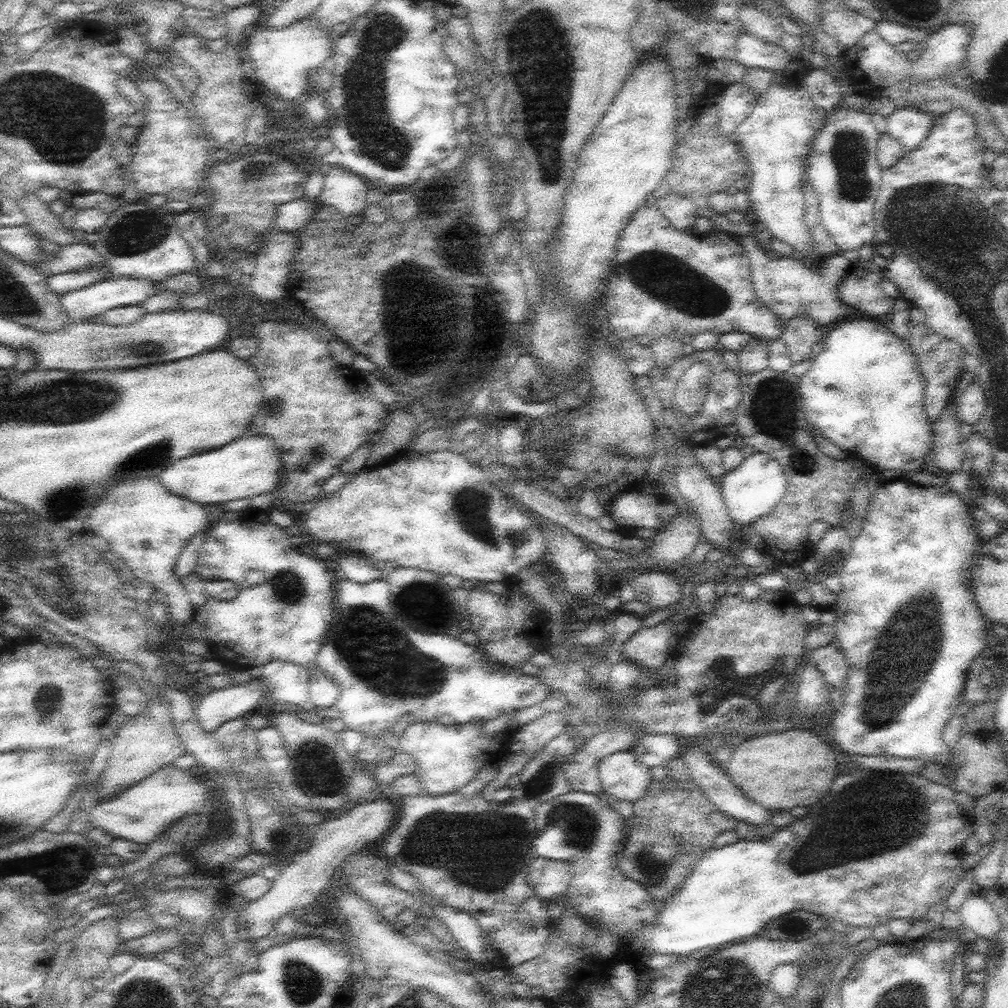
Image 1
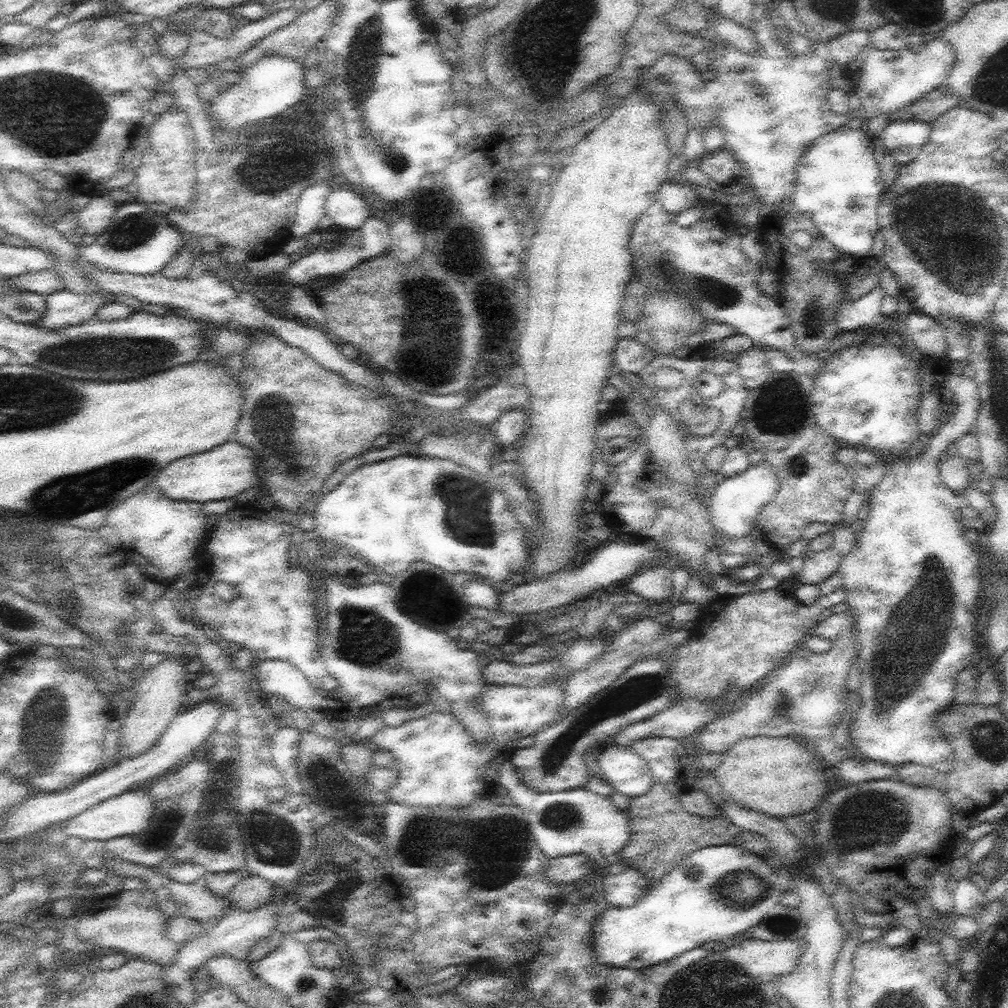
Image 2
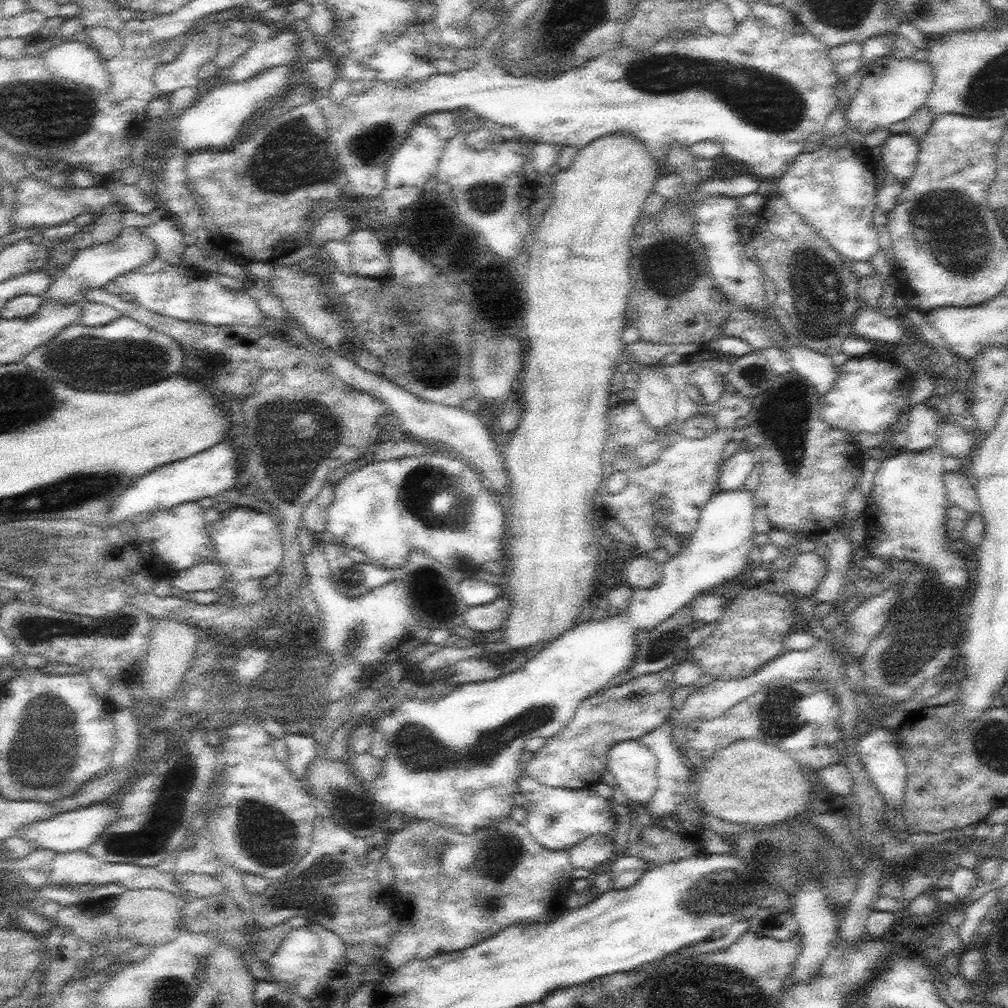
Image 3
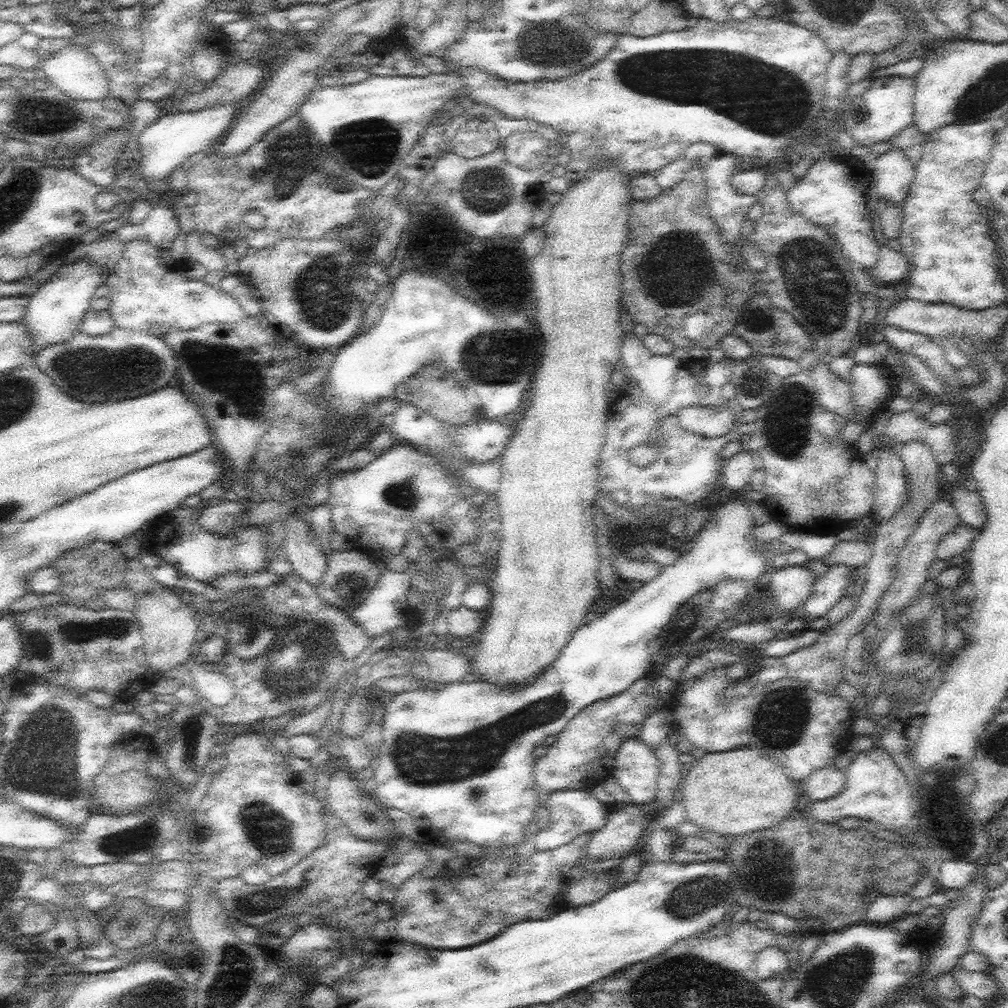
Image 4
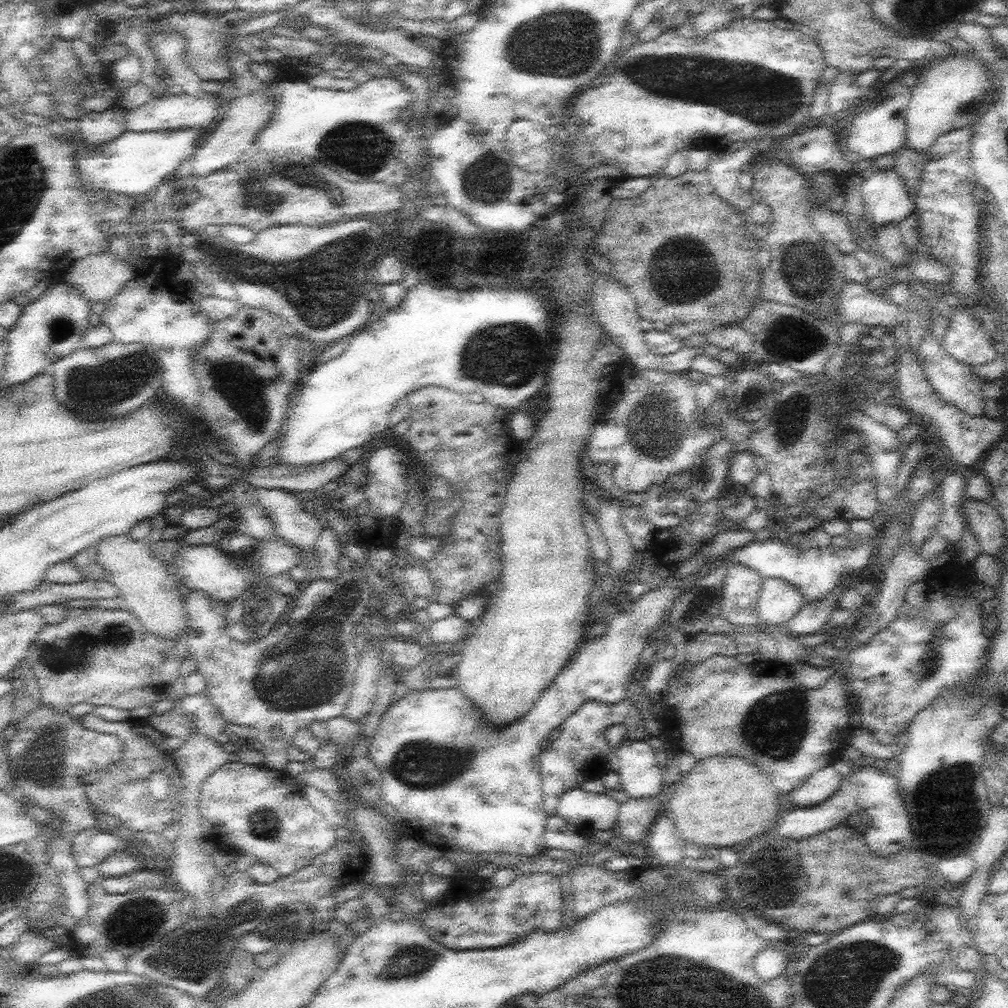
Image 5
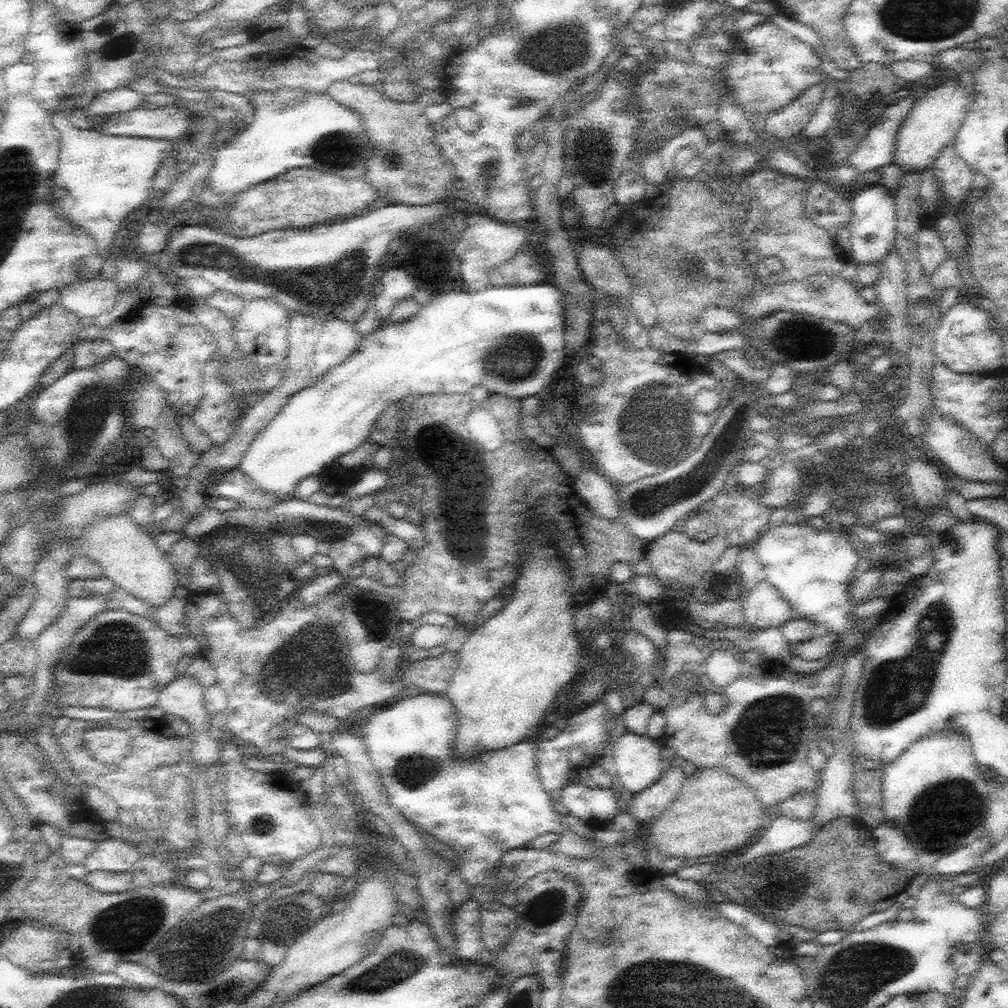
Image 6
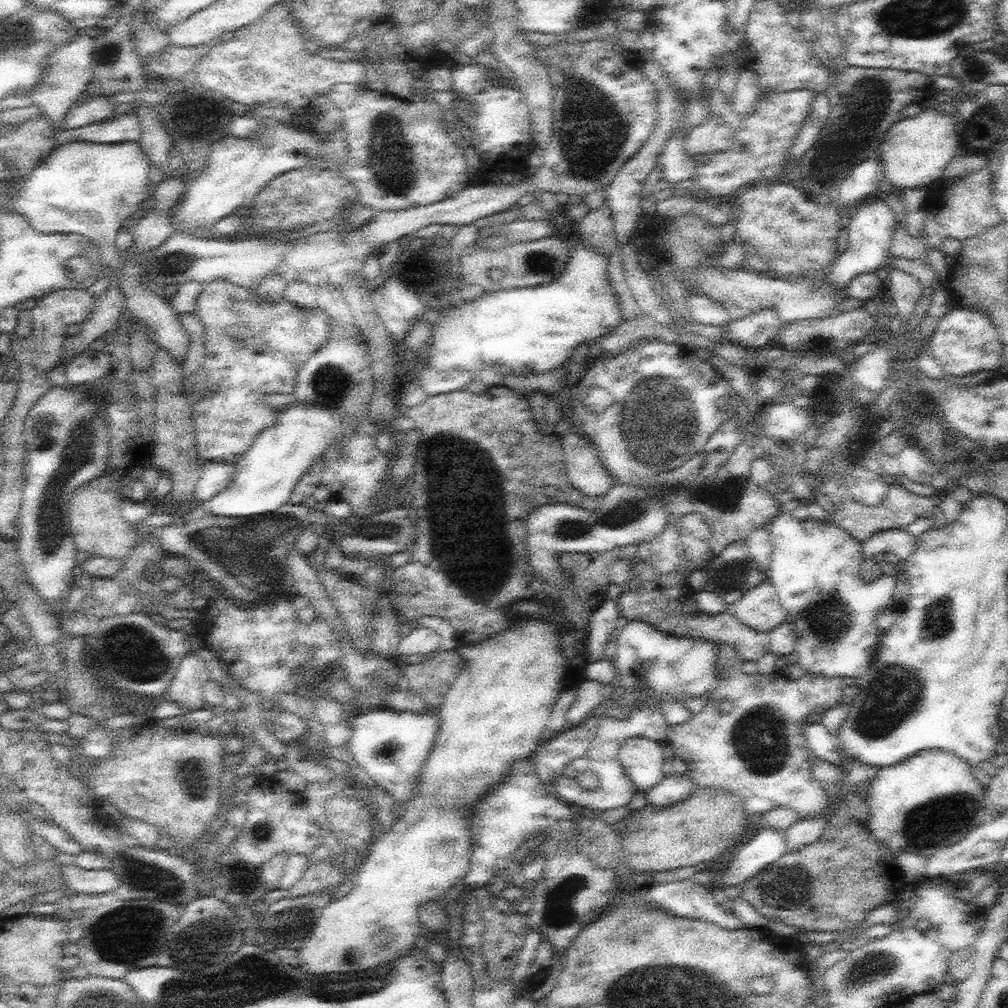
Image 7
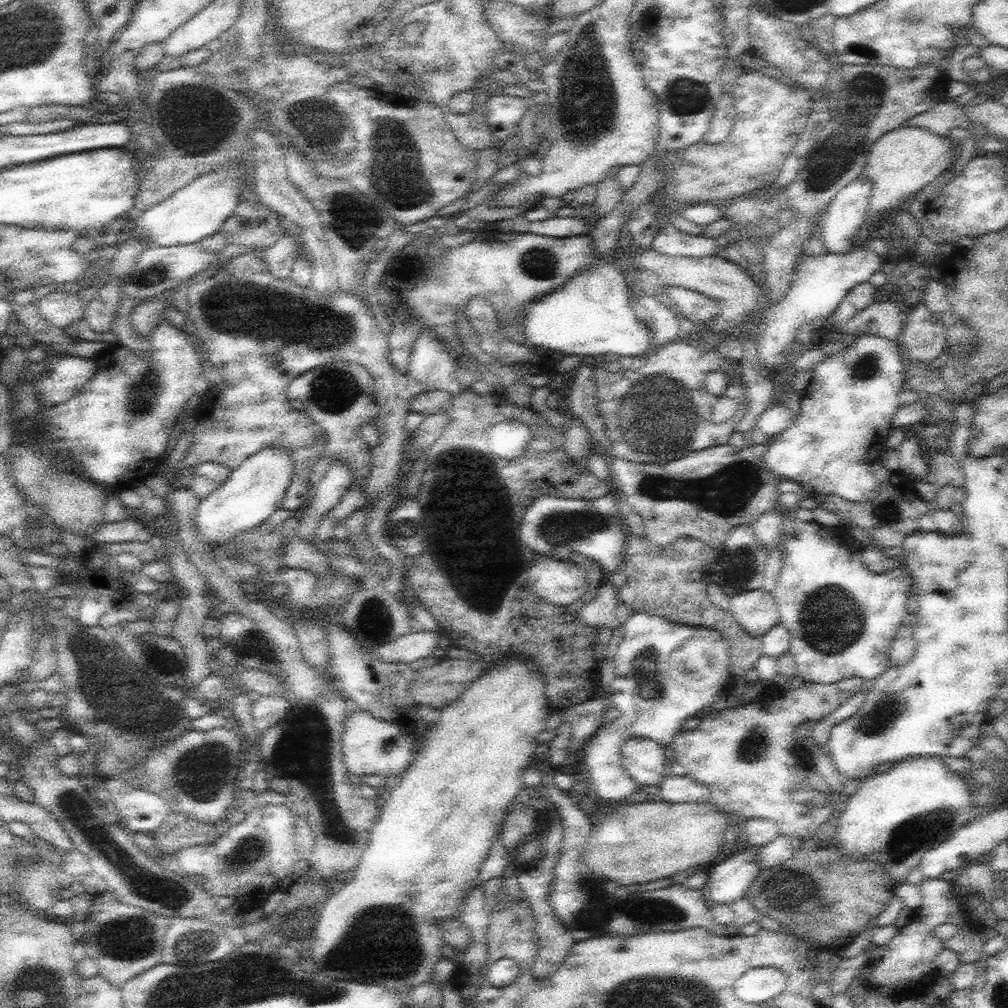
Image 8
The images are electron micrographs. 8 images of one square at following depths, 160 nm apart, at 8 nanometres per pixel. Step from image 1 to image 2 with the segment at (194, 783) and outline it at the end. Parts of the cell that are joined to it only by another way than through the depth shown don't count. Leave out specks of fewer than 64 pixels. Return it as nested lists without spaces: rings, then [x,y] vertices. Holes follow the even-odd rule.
[[[150,783],[99,802],[92,808],[82,811],[82,814],[66,820],[59,827],[70,837],[80,837],[86,839],[86,841],[107,841],[140,834],[150,826],[151,816],[153,815],[154,804],[149,795],[148,787],[150,787]]]

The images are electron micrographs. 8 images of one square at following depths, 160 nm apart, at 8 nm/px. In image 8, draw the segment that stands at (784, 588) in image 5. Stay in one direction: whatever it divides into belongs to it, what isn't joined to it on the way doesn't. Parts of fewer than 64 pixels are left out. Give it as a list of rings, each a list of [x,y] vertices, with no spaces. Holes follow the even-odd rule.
[[[762,588],[729,600],[729,610],[750,637],[762,637],[781,621],[775,596]]]

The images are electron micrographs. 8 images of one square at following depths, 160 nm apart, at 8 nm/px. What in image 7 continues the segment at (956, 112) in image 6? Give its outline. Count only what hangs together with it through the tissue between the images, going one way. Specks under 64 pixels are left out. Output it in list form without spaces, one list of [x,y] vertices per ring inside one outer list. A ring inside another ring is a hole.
[[[939,100],[923,104],[923,110],[917,116],[893,124],[877,148],[885,166],[885,179],[904,192],[929,188],[930,184],[942,176],[962,142],[956,132],[956,116],[936,110],[935,104]]]

